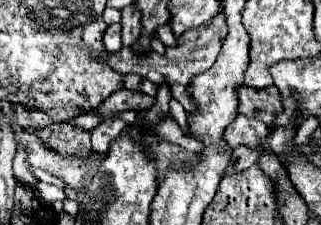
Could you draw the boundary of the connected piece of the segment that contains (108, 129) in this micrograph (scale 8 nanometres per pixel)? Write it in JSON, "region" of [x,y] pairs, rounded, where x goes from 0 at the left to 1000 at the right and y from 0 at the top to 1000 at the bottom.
{"region":[[[355,529],[355,538],[318,538],[293,582],[280,582],[287,600],[287,662],[293,680],[324,689],[336,671],[336,644],[349,618],[368,609],[368,591],[380,591],[399,556],[380,529]]]}

